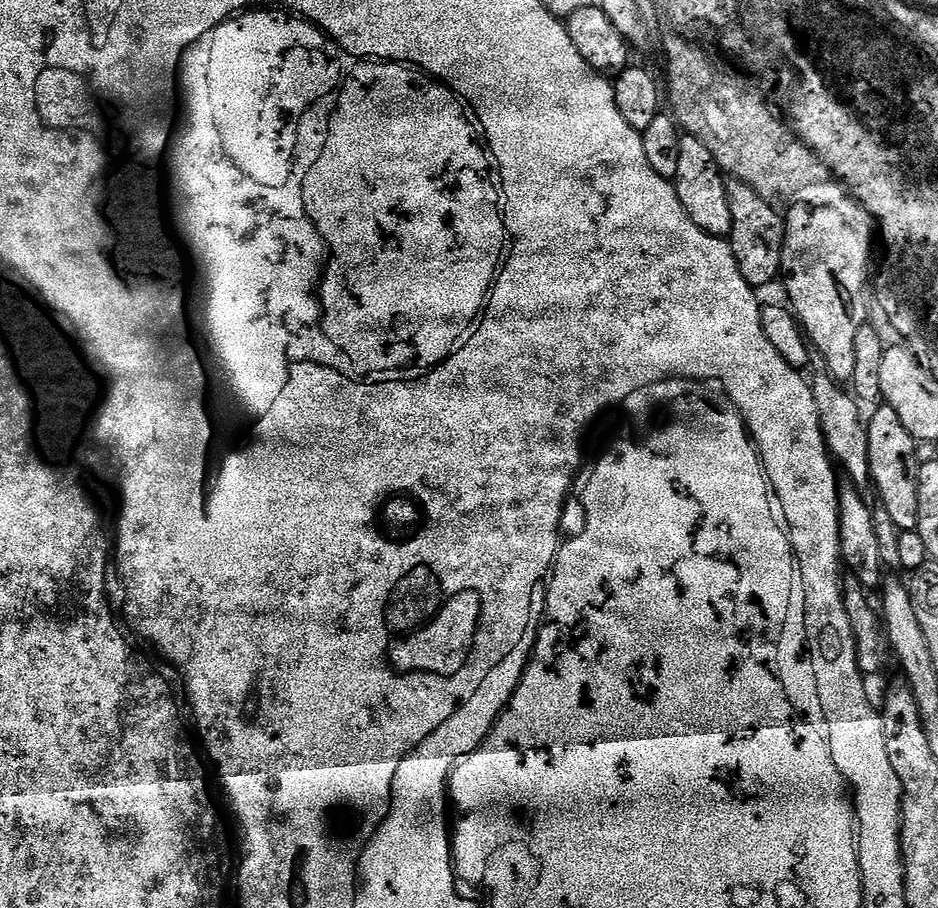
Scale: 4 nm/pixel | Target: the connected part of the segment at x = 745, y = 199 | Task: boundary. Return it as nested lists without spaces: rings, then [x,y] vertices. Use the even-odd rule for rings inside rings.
[[[726,179],[726,198],[730,202],[730,234],[727,241],[736,255],[738,266],[742,270],[742,278],[753,290],[761,290],[776,275],[781,275],[786,264],[784,246],[785,217],[775,212],[769,201],[762,199],[754,190],[754,186],[746,186],[741,180]]]

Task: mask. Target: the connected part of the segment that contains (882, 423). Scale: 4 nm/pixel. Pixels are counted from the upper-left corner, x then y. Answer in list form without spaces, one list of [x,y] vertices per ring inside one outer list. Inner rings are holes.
[[[881,403],[873,416],[867,417],[870,438],[870,464],[874,489],[884,503],[884,512],[890,523],[900,532],[914,532],[918,526],[918,482],[921,457],[916,457],[917,440],[902,426],[902,418],[890,407]]]

